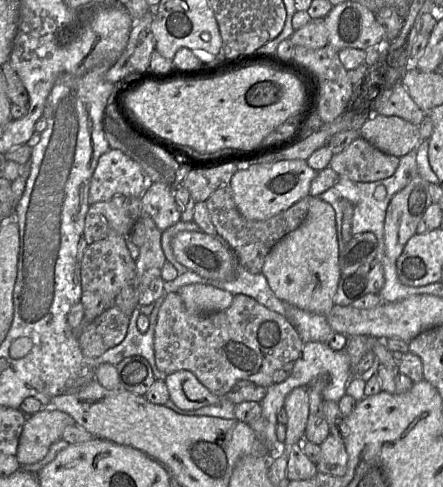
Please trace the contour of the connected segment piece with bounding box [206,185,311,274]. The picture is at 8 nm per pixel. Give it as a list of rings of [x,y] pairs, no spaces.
[[[229,185],[214,191],[206,200],[206,205],[217,234],[227,241],[239,264],[248,272],[257,274],[262,272],[265,258],[272,247],[304,221],[308,212],[310,197],[308,195],[300,199],[287,210],[263,221],[248,220],[240,214]]]

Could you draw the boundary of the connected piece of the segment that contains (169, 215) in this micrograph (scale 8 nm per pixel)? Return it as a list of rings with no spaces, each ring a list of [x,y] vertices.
[[[155,182],[143,190],[140,198],[143,213],[149,215],[160,231],[165,231],[181,220],[173,187],[165,183]]]

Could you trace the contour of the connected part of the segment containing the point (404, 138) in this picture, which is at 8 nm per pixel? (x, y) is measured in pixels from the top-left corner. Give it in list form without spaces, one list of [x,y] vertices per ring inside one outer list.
[[[373,115],[359,131],[361,137],[374,147],[398,158],[420,143],[419,126],[397,116]]]

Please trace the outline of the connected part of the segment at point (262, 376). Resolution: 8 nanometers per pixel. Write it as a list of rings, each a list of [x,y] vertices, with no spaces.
[[[168,293],[159,308],[154,331],[157,368],[167,375],[189,370],[219,397],[239,380],[269,387],[278,369],[300,357],[303,344],[298,331],[285,316],[244,294],[234,295],[229,307],[222,311],[198,315],[187,311],[177,293]]]

